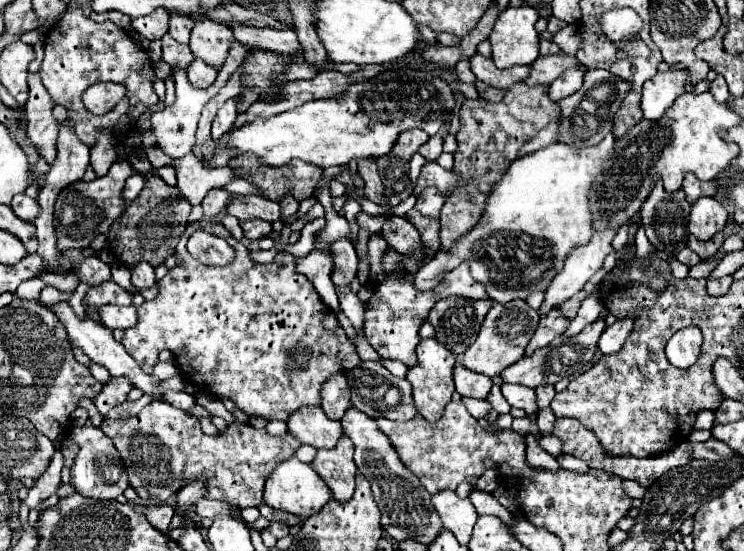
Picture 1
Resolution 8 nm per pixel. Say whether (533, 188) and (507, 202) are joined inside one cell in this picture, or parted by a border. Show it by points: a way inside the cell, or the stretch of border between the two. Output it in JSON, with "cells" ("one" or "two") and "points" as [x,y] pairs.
{"cells":"one","points":[[520,194]]}

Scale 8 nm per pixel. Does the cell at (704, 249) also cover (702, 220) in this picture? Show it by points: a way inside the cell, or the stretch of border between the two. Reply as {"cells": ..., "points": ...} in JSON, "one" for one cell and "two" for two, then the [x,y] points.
{"cells":"two","points":[[690,235],[699,240],[707,241],[711,240],[715,234],[723,231]]}

